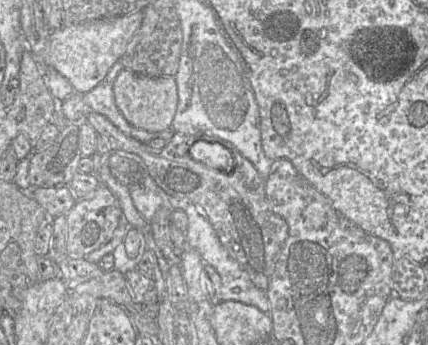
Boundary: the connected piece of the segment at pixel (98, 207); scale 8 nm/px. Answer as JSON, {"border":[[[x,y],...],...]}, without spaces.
{"border":[[[103,183],[90,198],[78,199],[73,208],[65,215],[66,254],[71,258],[85,258],[93,251],[107,244],[120,223],[121,206],[116,196]]]}

